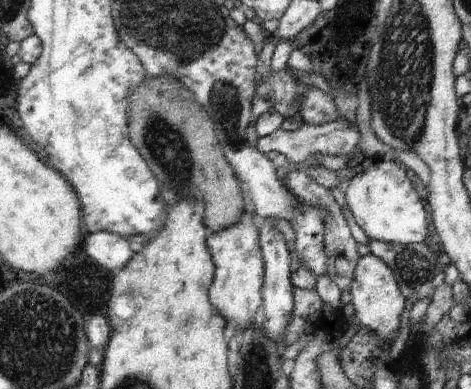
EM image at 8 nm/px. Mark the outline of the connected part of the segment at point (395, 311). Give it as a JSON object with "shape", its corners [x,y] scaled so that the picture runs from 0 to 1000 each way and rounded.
{"shape":[[[775,656],[762,666],[754,686],[743,740],[756,823],[766,838],[796,851],[807,882],[826,882],[830,889],[847,861],[847,823],[862,774],[830,689],[800,658]]]}

